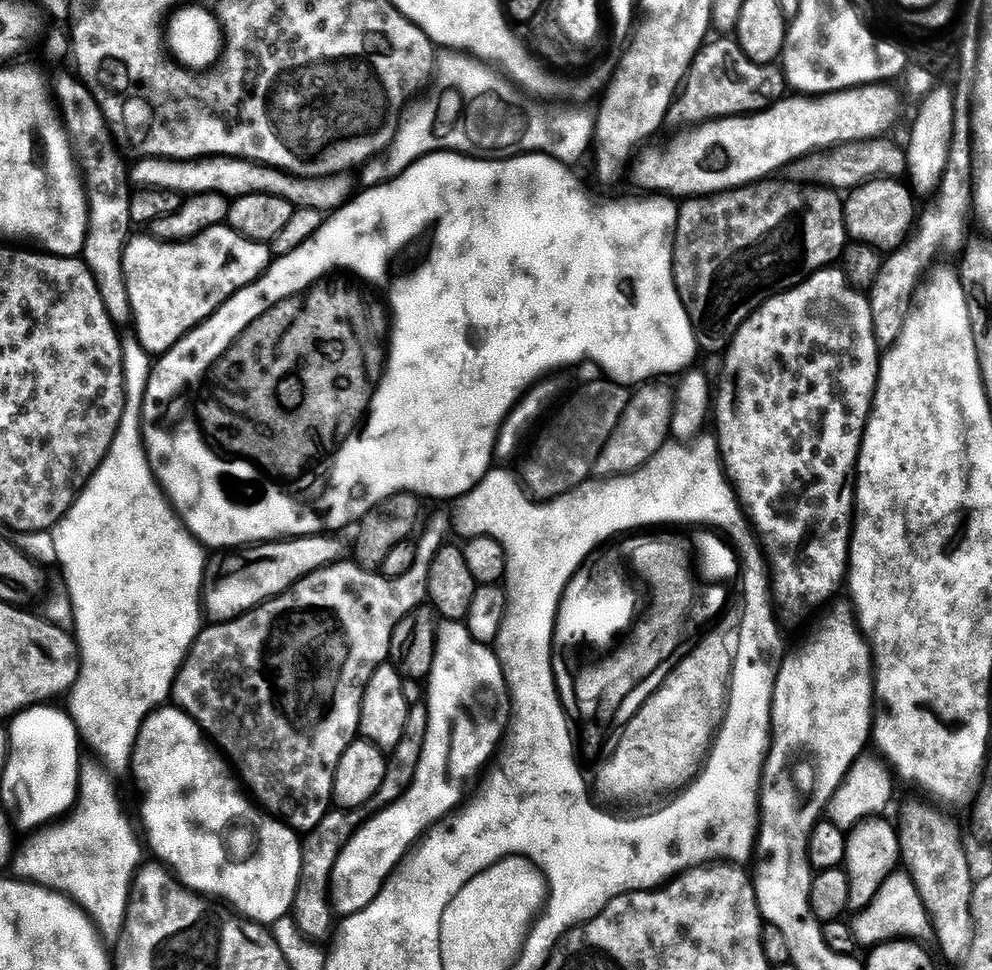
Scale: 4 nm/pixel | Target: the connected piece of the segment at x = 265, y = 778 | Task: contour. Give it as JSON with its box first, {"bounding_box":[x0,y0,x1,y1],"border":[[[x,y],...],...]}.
{"bounding_box":[172,512,453,833],"border":[[[440,512],[429,518],[428,529],[418,539],[418,558],[410,566],[410,574],[387,580],[356,562],[331,564],[237,620],[201,627],[199,638],[188,651],[172,684],[175,707],[195,720],[205,737],[227,757],[255,803],[297,833],[312,832],[333,807],[334,774],[342,754],[346,754],[360,731],[364,688],[374,670],[389,659],[390,642],[398,622],[428,600],[430,568],[453,532],[453,517]]]}

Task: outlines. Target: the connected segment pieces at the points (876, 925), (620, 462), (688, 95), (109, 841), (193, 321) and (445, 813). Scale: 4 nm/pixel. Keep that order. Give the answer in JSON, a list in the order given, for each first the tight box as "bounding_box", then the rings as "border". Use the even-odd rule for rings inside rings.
[{"bounding_box":[851,870,933,946],"border":[[[906,870],[892,872],[890,878],[886,878],[882,890],[874,894],[874,902],[870,902],[870,906],[855,913],[851,925],[857,945],[860,946],[887,944],[889,940],[927,942],[926,940],[933,939],[932,920],[928,917],[926,906],[918,894],[918,886],[914,886],[912,875]]]},{"bounding_box":[592,382,674,481],"border":[[[649,382],[631,393],[622,422],[616,427],[602,454],[598,454],[598,462],[592,471],[593,477],[601,481],[613,480],[616,476],[636,472],[646,466],[646,462],[650,462],[650,458],[654,458],[654,454],[658,454],[664,444],[669,443],[672,434],[674,392],[664,384],[667,383]]]},{"bounding_box":[667,38,786,126],"border":[[[716,38],[700,49],[696,61],[688,71],[688,78],[684,81],[677,97],[672,101],[672,108],[668,111],[667,123],[690,124],[699,126],[711,120],[719,120],[727,116],[747,116],[753,112],[765,112],[767,108],[785,99],[786,81],[783,67],[776,64],[759,64],[754,62],[741,50],[740,45],[732,38]]]},{"bounding_box":[10,763,142,942],"border":[[[81,763],[76,807],[66,818],[37,831],[24,852],[15,853],[10,872],[15,879],[60,892],[74,901],[92,920],[101,937],[111,942],[119,941],[124,935],[132,885],[142,867],[142,840],[138,832],[136,837],[120,805],[120,796],[112,785],[113,777],[99,763],[96,764]]]},{"bounding_box":[124,224,273,354],"border":[[[224,224],[214,226],[182,244],[164,244],[150,234],[133,235],[124,248],[124,281],[132,307],[131,323],[136,324],[134,334],[141,346],[150,354],[169,352],[183,336],[209,320],[235,292],[255,284],[273,259],[269,245],[255,244],[252,240],[242,238],[233,228]]]},{"bounding_box":[332,620,512,917],"border":[[[458,620],[441,623],[440,633],[436,638],[434,666],[426,677],[426,696],[427,692],[426,703],[430,722],[426,730],[422,762],[418,762],[418,774],[414,774],[414,782],[404,796],[356,829],[334,866],[332,906],[341,917],[360,912],[367,904],[374,902],[376,895],[384,889],[384,883],[388,881],[392,871],[402,863],[417,841],[434,825],[447,820],[465,803],[466,797],[473,791],[477,781],[485,775],[486,769],[493,763],[494,757],[505,743],[512,723],[512,695],[508,692],[508,683],[495,651],[489,645],[473,638],[467,623]]]}]

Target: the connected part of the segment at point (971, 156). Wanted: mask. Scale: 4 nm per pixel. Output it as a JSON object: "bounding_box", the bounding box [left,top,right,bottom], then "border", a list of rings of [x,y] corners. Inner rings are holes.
{"bounding_box":[870,111,976,310],"border":[[[957,111],[954,118],[954,134],[950,142],[950,158],[946,162],[946,170],[940,179],[940,186],[931,197],[932,205],[925,212],[923,209],[918,220],[918,227],[911,233],[910,238],[885,259],[882,274],[878,274],[878,282],[874,282],[870,289],[872,308],[878,308],[878,310],[892,308],[896,302],[900,302],[902,298],[908,296],[910,288],[916,288],[912,284],[912,274],[922,274],[927,277],[930,272],[929,267],[944,251],[958,251],[957,253],[959,253],[965,247],[964,235],[968,232],[968,220],[970,224],[974,216],[972,192],[976,154],[972,134],[972,117],[971,111]]]}

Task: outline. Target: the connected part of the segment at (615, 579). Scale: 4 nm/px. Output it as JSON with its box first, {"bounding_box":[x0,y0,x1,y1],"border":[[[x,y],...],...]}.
{"bounding_box":[552,569,638,716],"border":[[[615,569],[604,570],[601,575],[589,580],[586,580],[581,570],[568,584],[559,606],[559,614],[556,616],[552,665],[555,668],[556,688],[559,690],[560,700],[563,702],[564,711],[570,716],[575,710],[573,679],[577,673],[576,668],[572,666],[574,652],[584,646],[606,650],[615,645],[638,620],[634,610],[635,604],[636,599],[633,599],[632,592],[629,592],[627,584],[624,584]]]}

